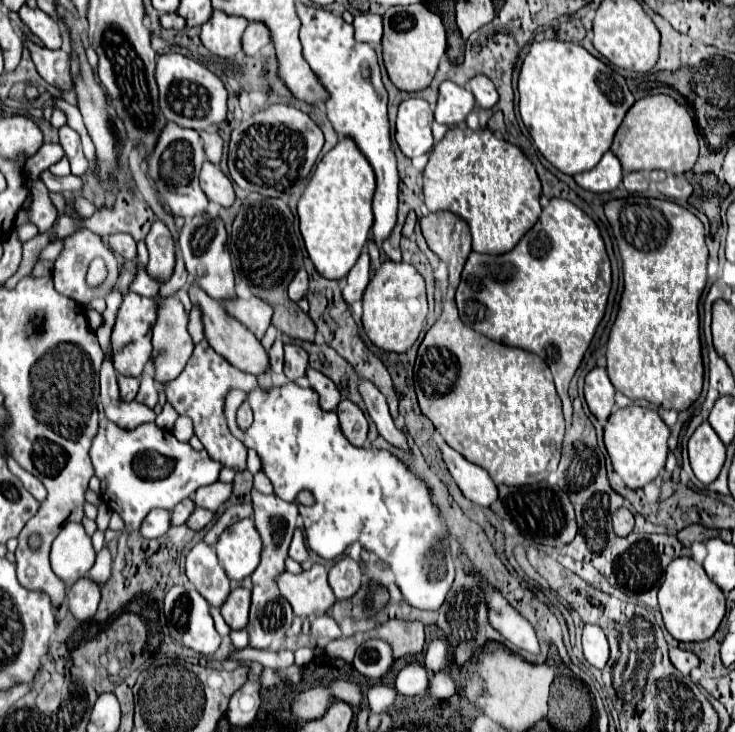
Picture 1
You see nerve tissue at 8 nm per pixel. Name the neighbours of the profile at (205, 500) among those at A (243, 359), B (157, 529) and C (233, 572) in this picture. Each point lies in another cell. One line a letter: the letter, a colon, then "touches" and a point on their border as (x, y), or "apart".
A: apart
B: apart
C: apart

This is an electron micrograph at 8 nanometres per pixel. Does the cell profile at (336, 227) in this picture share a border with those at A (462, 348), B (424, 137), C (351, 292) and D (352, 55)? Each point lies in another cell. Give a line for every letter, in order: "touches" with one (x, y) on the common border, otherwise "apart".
A: apart
B: apart
C: touches (354, 264)
D: touches (374, 176)

